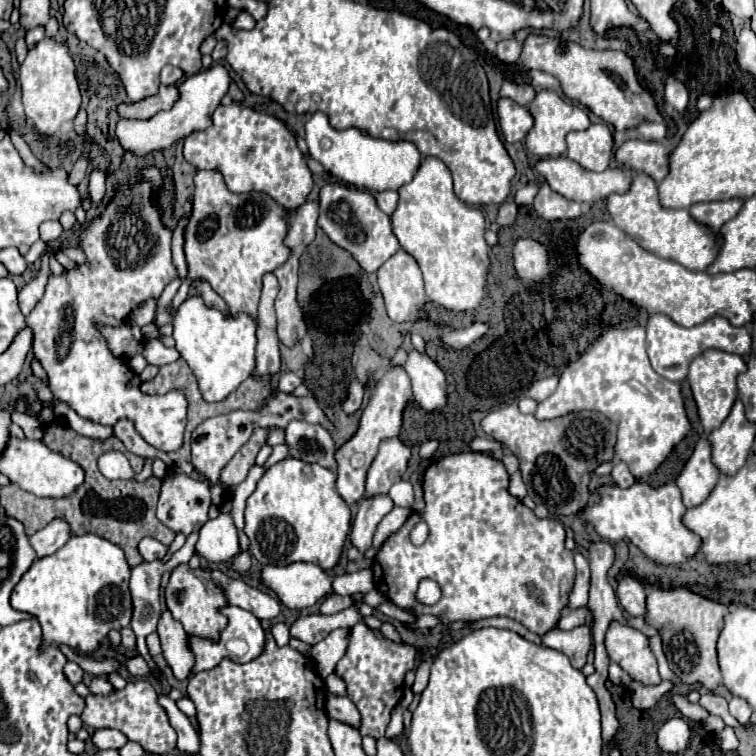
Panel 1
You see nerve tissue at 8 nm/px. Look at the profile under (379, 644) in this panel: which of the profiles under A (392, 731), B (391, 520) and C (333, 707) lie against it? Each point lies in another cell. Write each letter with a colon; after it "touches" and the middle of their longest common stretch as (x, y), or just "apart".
A: touches (390, 720)
B: apart
C: touches (357, 709)

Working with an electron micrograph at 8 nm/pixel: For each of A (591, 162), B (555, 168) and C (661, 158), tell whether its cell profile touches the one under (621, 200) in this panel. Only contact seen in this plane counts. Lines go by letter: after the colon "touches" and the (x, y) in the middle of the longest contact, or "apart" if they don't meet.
A: apart
B: touches (622, 193)
C: touches (647, 175)

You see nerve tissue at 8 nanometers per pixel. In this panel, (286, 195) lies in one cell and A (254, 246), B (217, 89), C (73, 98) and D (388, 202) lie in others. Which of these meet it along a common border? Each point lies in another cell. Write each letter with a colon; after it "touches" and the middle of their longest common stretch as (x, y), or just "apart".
A: touches (248, 191)
B: touches (209, 126)
C: apart
D: apart

